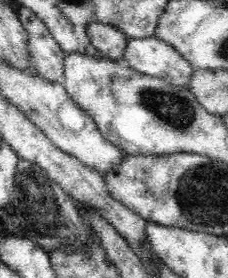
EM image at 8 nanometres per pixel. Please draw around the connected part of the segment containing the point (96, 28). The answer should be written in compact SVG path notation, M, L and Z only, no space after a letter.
M93 20L88 24L87 35L93 46L113 61L123 60L129 38L115 26Z

